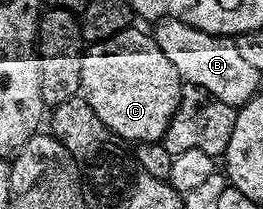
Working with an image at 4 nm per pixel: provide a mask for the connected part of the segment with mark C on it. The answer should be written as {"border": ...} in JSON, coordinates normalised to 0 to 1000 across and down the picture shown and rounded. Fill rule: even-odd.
{"border":[[[521,124],[487,129],[456,163],[426,163],[426,182],[354,196],[316,244],[304,373],[308,455],[335,488],[335,507],[365,526],[365,565],[380,565],[395,603],[426,617],[452,670],[468,679],[510,670],[506,679],[525,689],[612,675],[669,545],[669,517],[684,507],[700,397],[669,316],[654,316],[654,292],[627,268],[624,239],[608,239],[582,167],[567,148],[536,153]]]}

